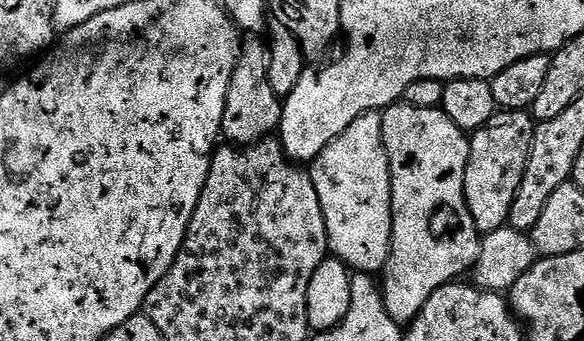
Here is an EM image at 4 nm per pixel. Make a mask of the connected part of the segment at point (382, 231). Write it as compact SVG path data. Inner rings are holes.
M368 111L346 129L310 164L312 184L318 193L322 213L326 217L328 244L331 252L343 260L349 268L366 273L381 272L388 263L389 245L392 239L392 174L388 154L382 141L383 114Z

